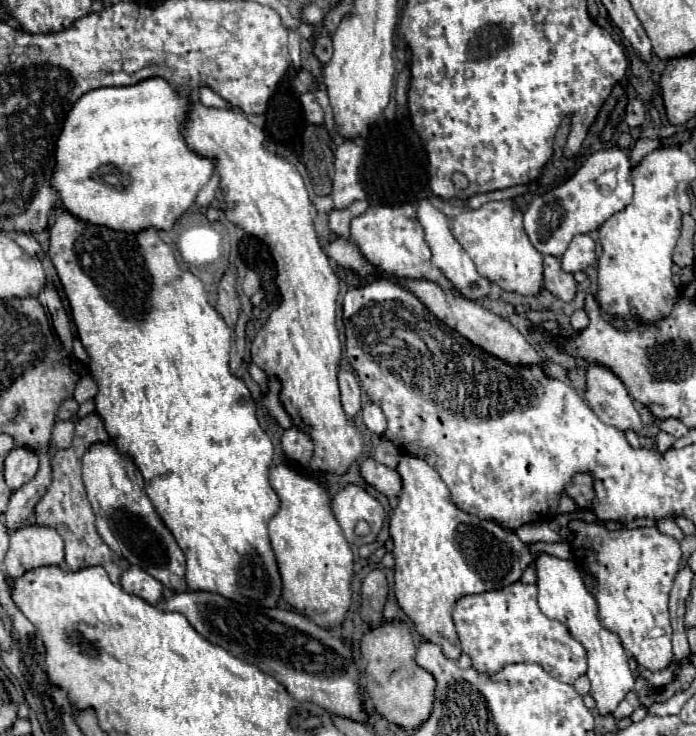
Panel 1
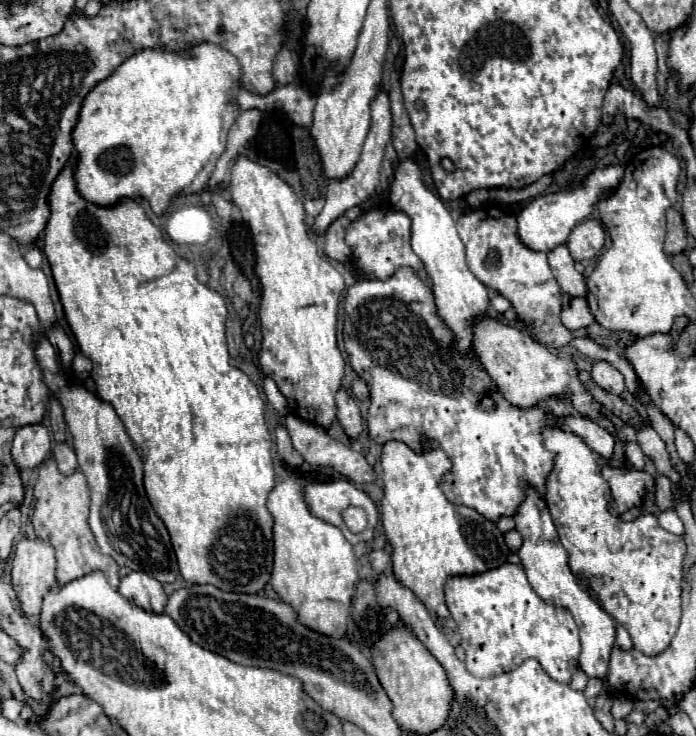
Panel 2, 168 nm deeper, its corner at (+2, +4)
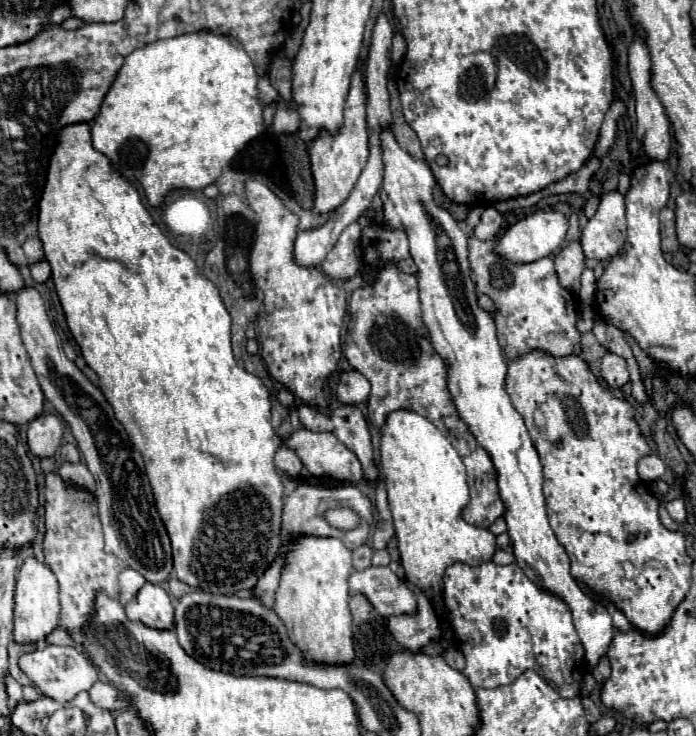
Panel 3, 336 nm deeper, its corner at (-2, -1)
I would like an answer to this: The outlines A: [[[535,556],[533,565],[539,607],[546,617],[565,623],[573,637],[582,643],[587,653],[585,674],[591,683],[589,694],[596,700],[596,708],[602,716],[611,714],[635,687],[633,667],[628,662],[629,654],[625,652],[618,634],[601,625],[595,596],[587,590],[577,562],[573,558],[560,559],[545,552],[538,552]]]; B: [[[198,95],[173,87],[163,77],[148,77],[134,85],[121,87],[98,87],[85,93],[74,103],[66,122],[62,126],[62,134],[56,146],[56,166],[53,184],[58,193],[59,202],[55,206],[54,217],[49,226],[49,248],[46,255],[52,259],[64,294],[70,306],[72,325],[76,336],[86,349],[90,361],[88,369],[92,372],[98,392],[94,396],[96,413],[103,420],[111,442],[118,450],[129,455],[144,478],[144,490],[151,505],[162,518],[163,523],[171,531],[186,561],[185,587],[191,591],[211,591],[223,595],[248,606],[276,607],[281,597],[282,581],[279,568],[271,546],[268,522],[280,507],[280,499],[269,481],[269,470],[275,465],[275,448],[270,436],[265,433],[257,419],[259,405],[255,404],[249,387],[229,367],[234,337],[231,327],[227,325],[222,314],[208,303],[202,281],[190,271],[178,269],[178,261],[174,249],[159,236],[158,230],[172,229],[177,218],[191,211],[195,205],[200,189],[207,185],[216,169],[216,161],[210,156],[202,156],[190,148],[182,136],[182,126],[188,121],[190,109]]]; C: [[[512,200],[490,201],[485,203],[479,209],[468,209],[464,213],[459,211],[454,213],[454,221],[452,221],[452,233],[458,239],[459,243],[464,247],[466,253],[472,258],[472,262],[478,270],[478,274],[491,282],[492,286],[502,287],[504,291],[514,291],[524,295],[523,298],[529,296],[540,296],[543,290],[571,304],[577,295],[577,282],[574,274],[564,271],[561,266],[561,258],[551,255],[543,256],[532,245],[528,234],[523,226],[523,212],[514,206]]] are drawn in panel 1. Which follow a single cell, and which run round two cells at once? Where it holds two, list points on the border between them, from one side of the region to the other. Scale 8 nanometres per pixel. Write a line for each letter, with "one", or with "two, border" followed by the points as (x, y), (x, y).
A: one
B: two, border (58, 203), (81, 219), (116, 230), (137, 231), (147, 226), (157, 230)
C: two, border (543, 256), (542, 266), (545, 289)

